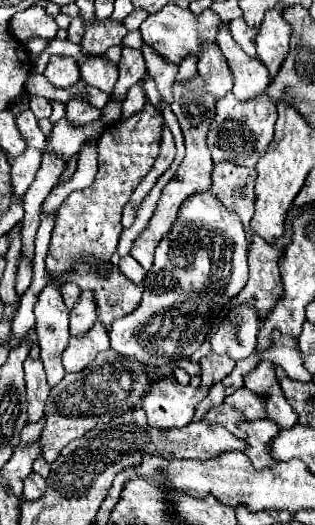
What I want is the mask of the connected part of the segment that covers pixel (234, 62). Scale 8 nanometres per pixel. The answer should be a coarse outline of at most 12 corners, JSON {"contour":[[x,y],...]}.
{"contour":[[226,23],[218,31],[238,101],[254,99],[270,83],[268,69],[234,43]]}

